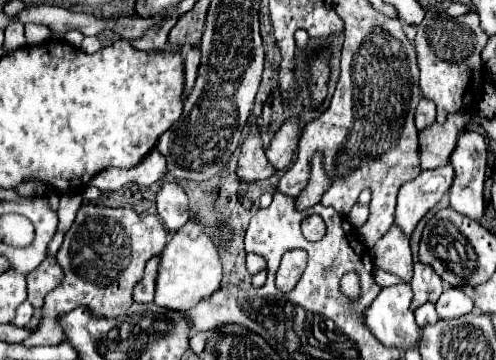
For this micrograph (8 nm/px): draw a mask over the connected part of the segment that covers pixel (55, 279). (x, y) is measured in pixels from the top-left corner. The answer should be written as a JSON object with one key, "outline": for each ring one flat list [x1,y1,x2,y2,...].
{"outline":[[55,255,47,257,41,263,41,269,37,269,37,273,29,273,27,275,27,300,33,303,35,307,35,315,41,315,43,303,45,303,45,295,49,291,53,291,57,285,61,285,63,281,63,269,57,263]]}

